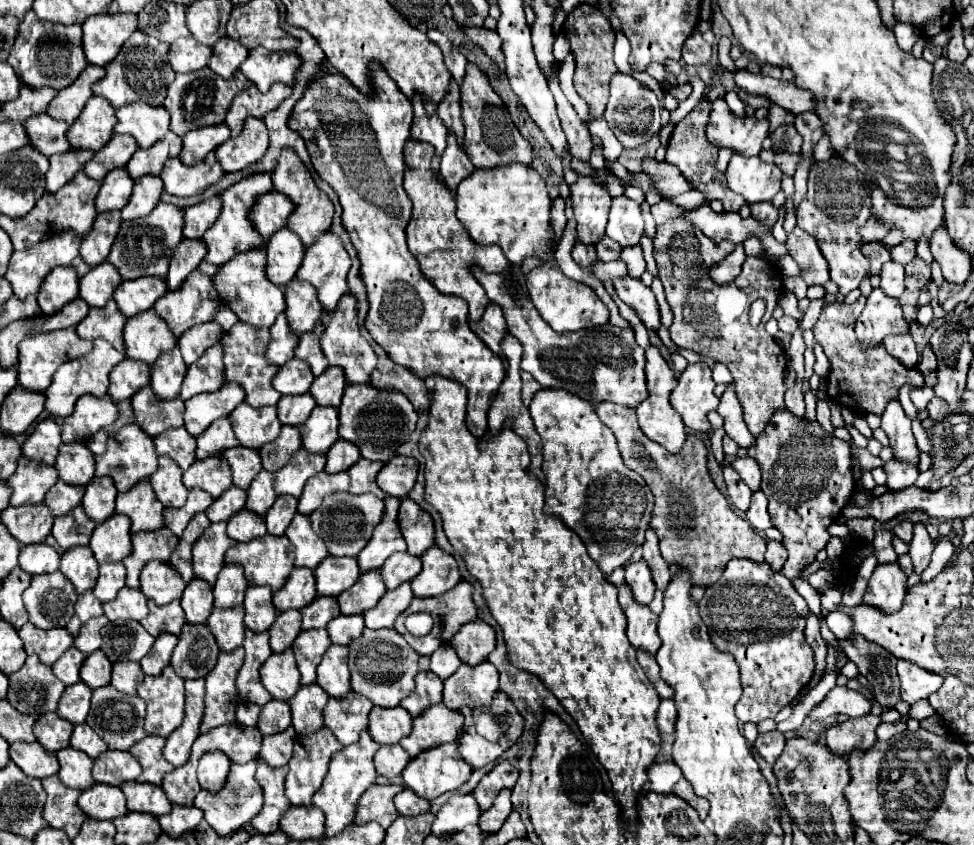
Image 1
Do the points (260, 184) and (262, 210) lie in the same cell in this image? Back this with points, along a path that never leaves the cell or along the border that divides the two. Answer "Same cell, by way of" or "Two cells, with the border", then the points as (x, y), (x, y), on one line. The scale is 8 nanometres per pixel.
Two cells, with the border (266, 242), (248, 220), (247, 213), (259, 195), (267, 194), (273, 189)

